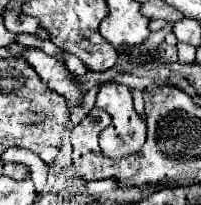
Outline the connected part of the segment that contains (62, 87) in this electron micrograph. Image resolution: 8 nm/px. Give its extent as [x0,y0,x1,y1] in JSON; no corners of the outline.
[23,46,85,112]

